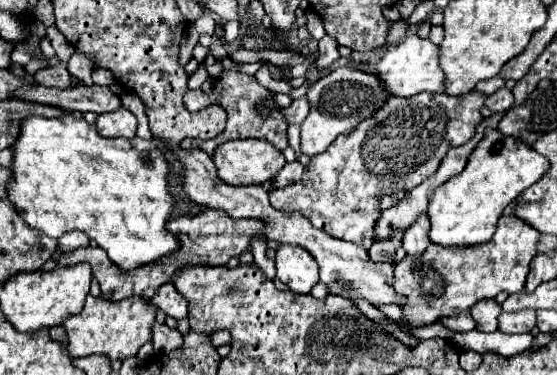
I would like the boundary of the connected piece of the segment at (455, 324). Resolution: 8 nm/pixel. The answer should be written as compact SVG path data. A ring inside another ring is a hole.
M465 314L465 318L453 318L453 322L443 322L447 328L451 330L459 330L459 332L467 332L475 328L475 322L471 318L471 314Z

